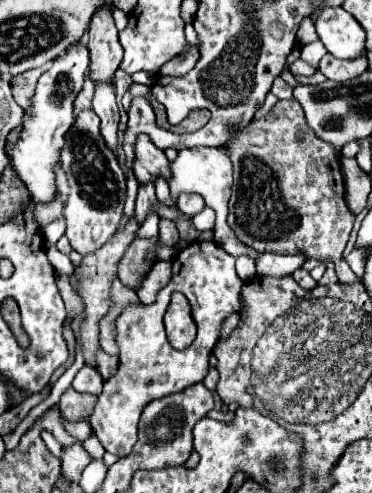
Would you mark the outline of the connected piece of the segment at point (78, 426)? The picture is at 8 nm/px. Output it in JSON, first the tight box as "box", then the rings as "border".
{"box":[59,415,91,441],"border":[[[59,415],[59,421],[65,427],[65,431],[71,433],[73,437],[77,437],[79,441],[85,441],[91,433],[91,427],[89,427],[87,421],[67,421],[63,415]]]}

